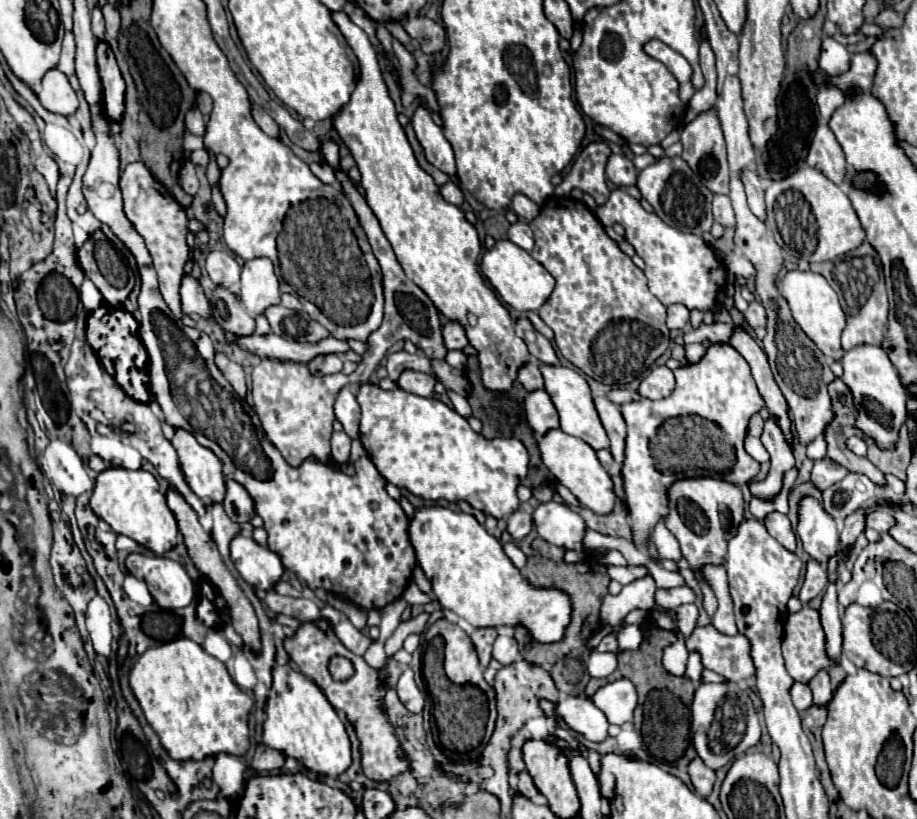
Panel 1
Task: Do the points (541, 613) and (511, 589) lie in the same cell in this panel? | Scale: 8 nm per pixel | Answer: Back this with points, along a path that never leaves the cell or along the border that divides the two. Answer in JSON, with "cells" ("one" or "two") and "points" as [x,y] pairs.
{"cells":"one","points":[[531,618]]}

